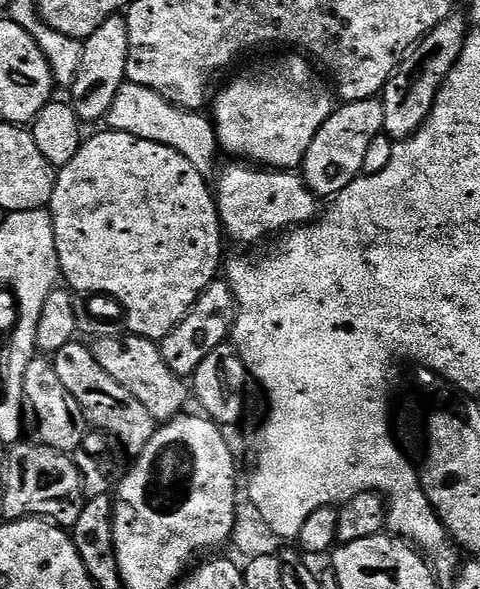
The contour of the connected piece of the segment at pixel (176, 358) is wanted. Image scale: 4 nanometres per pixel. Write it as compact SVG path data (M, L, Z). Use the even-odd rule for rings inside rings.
M217 279L211 281L198 295L194 307L184 316L184 321L174 327L159 342L162 359L166 359L166 367L174 371L174 375L188 379L198 371L206 355L214 351L214 347L225 344L232 336L232 328L236 322L236 300L232 294L232 287L227 280Z

